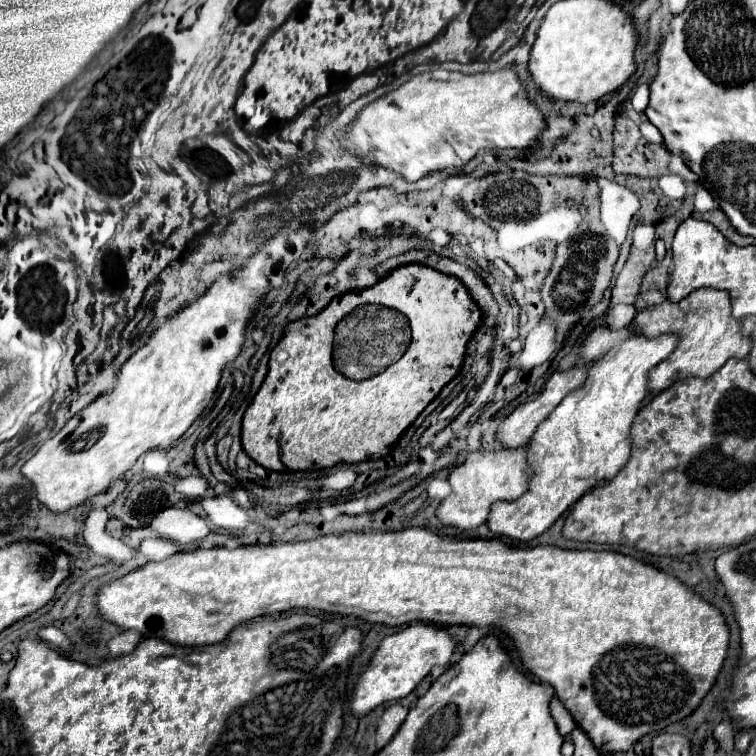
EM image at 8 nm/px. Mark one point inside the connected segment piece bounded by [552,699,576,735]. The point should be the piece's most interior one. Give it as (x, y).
(561, 716)

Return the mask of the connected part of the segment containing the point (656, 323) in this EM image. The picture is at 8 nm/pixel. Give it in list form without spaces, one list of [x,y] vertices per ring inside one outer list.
[[[696,289],[676,305],[672,301],[662,301],[660,305],[640,309],[634,317],[634,325],[646,337],[658,337],[660,333],[678,333],[680,343],[674,353],[664,359],[658,367],[648,375],[648,385],[652,393],[660,393],[668,389],[672,383],[684,377],[710,377],[716,373],[730,357],[746,359],[752,349],[752,339],[740,333],[742,323],[732,317],[732,299],[728,291],[718,289]]]

